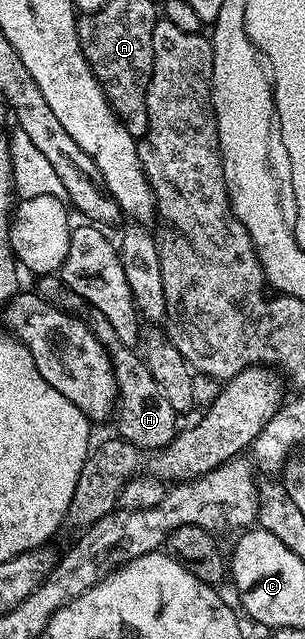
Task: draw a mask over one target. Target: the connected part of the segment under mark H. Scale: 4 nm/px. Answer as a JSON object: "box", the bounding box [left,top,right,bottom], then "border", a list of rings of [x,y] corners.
{"box":[36,276,180,451],"border":[[[39,276],[37,278],[36,292],[58,309],[63,309],[71,317],[78,317],[80,320],[89,324],[90,330],[100,339],[100,343],[110,355],[110,362],[114,364],[114,374],[118,380],[118,400],[116,402],[116,421],[118,417],[117,436],[128,442],[129,445],[135,445],[139,451],[157,451],[170,444],[179,432],[180,421],[179,414],[175,413],[172,403],[164,399],[164,391],[152,379],[152,371],[148,371],[145,360],[131,346],[120,343],[116,331],[112,331],[112,323],[104,319],[104,314],[96,311],[88,299],[83,299],[81,295],[76,295],[68,283],[62,281],[61,276]]]}

